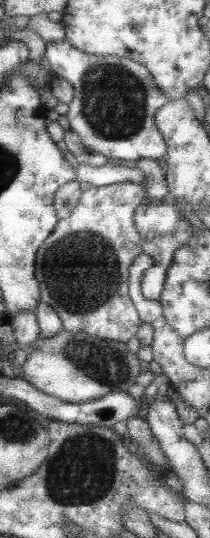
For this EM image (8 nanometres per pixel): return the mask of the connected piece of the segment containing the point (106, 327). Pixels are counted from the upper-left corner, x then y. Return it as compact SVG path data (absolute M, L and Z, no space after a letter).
M121 182L108 186L90 187L83 192L79 205L68 218L60 218L52 235L38 249L37 278L41 282L41 303L50 304L63 320L63 329L70 334L82 332L104 340L127 343L138 335L145 323L140 320L129 296L130 266L141 254L153 258L153 266L142 280L143 297L147 300L161 301L168 270L174 263L175 252L193 235L190 222L181 217L180 228L174 233L154 240L146 240L138 232L136 210L147 202L147 188L142 184Z

